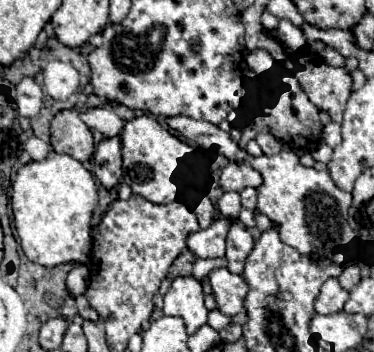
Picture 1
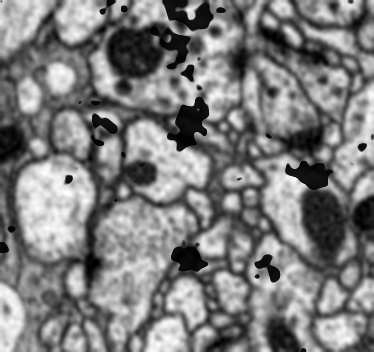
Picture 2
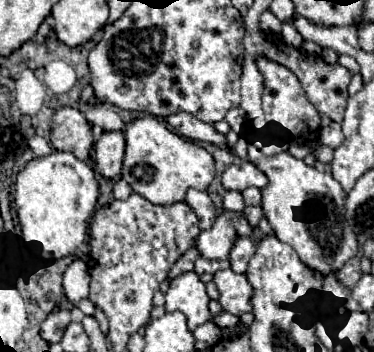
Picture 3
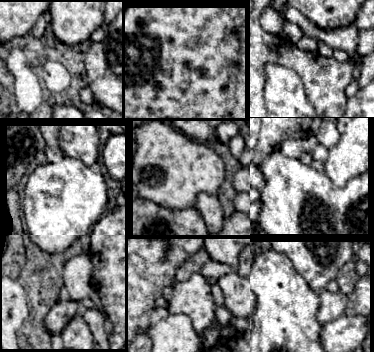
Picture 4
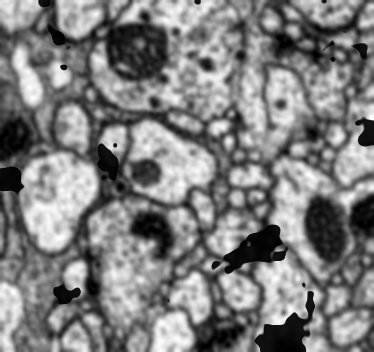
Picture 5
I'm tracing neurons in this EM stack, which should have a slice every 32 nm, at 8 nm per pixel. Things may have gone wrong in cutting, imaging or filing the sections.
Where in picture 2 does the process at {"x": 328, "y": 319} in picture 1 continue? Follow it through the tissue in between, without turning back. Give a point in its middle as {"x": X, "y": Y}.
{"x": 344, "y": 331}

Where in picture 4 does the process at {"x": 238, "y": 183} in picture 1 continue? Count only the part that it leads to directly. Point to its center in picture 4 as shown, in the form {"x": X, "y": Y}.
{"x": 248, "y": 179}

